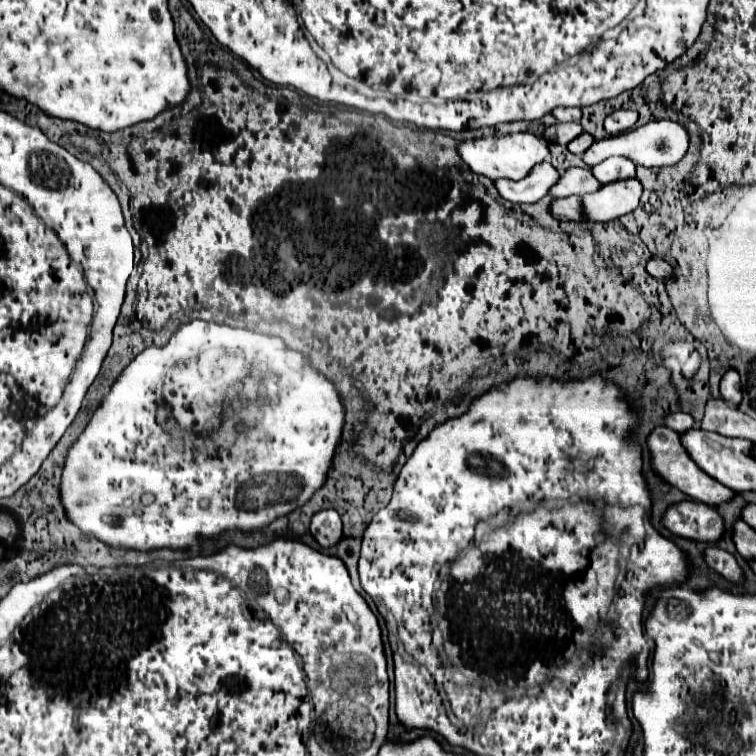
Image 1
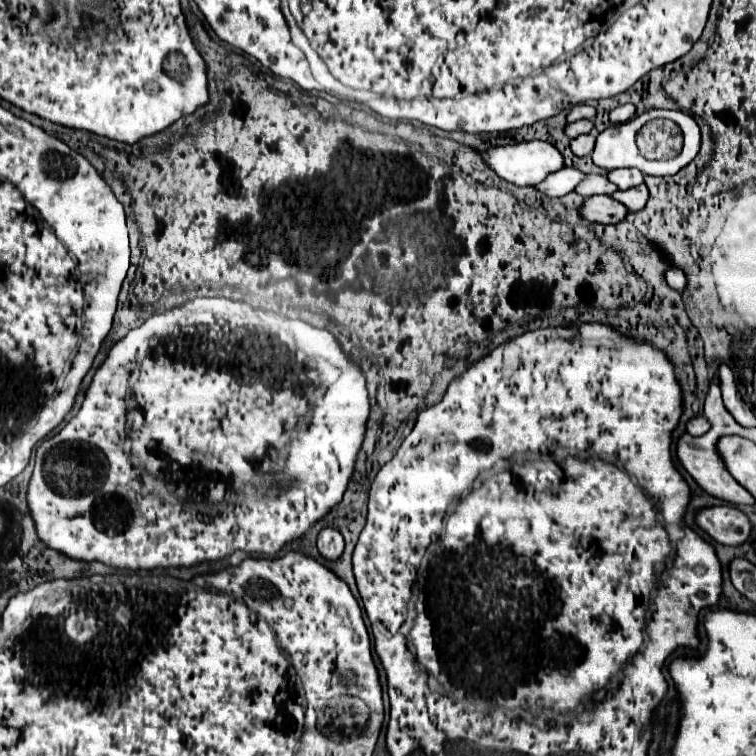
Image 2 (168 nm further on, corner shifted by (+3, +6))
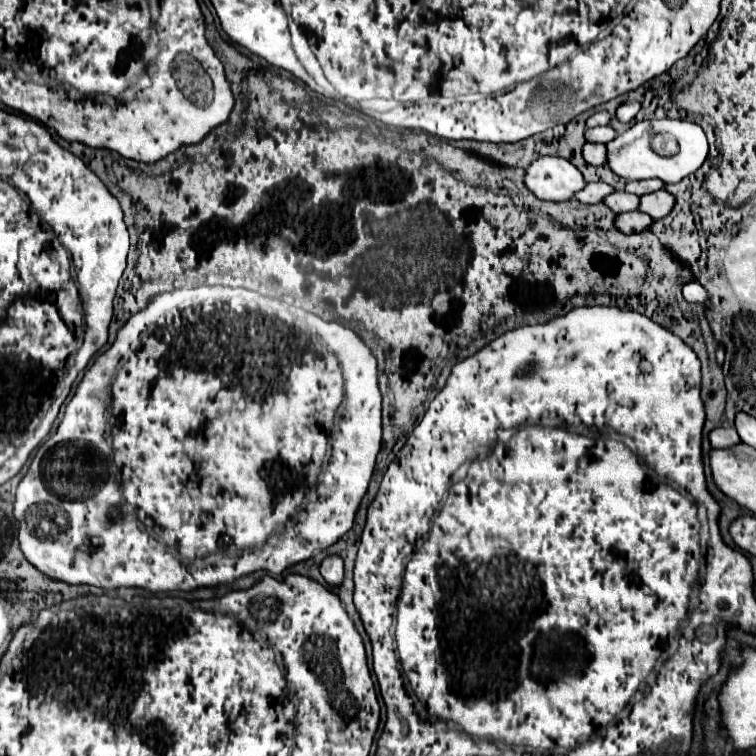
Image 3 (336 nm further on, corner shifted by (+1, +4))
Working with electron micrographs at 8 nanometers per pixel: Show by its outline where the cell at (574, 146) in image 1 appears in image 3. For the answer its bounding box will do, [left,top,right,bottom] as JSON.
[583,144,605,166]

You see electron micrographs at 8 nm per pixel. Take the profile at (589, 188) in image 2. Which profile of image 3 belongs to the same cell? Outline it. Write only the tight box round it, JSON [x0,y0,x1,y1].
[603,192,639,214]

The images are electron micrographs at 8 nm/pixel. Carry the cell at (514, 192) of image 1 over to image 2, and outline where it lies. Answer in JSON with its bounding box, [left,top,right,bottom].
[537,168,585,196]

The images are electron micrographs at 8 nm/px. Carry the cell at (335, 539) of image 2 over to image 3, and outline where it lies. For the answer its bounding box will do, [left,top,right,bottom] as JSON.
[321,554,343,586]

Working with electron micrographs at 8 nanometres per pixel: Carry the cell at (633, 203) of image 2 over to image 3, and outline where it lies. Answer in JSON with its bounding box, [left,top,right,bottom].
[639,190,675,220]

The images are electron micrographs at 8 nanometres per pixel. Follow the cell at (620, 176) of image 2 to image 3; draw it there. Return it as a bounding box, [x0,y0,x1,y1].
[625,180,665,196]

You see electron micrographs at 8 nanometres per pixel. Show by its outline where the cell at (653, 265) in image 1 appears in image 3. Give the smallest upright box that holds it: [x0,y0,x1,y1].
[683,280,707,304]

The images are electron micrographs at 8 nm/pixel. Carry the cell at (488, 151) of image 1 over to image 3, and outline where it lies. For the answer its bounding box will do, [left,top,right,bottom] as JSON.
[525,156,585,200]

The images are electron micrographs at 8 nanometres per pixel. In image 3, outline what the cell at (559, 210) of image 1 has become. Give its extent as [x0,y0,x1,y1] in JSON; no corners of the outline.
[615,212,653,234]

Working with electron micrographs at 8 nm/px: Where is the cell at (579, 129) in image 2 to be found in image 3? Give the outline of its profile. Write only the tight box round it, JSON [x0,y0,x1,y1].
[585,126,617,142]

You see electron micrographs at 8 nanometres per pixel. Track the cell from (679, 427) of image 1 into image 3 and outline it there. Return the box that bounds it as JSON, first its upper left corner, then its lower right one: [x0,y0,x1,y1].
[709,426,739,448]

